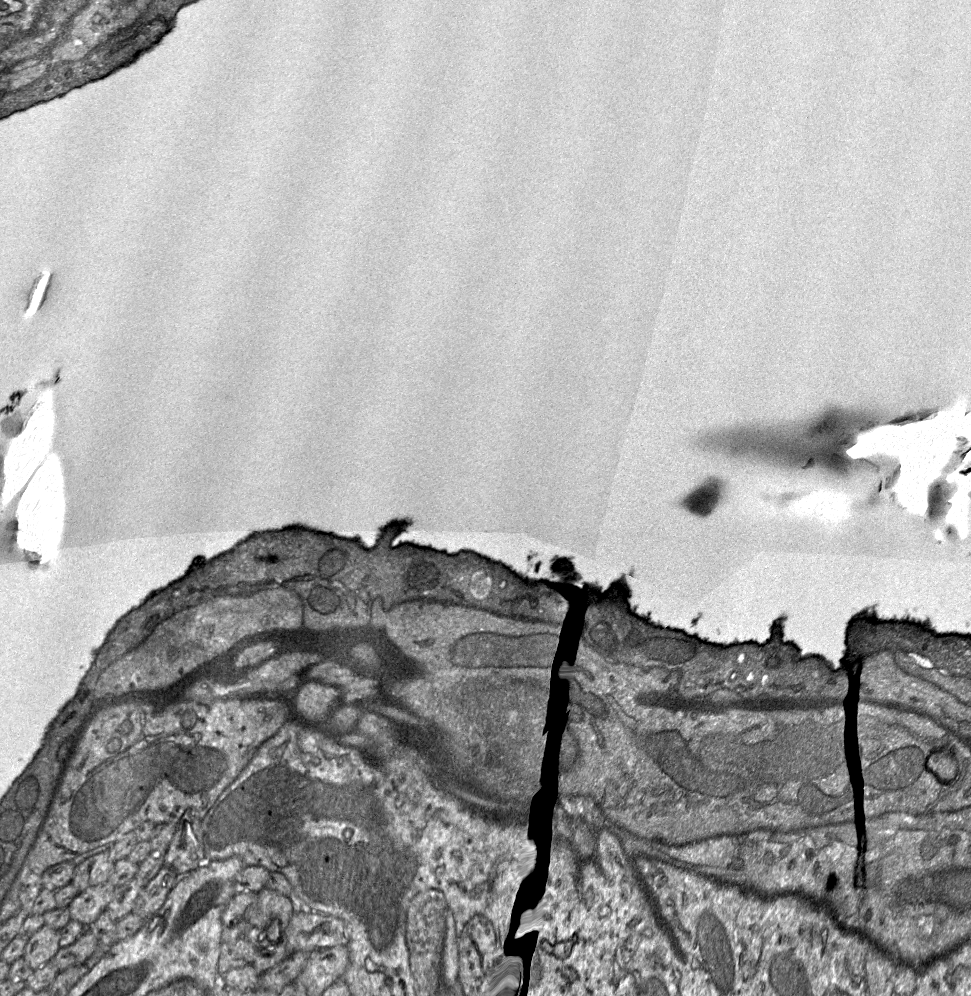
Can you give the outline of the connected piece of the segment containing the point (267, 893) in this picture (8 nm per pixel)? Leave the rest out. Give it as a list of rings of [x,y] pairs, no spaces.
[[[264,888],[251,906],[248,929],[243,937],[259,949],[274,946],[284,939],[294,913],[291,898]]]

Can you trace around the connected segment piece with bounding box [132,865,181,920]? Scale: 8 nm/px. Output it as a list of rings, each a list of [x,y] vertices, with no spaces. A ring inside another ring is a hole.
[[[163,866],[157,875],[143,887],[132,913],[148,920],[163,906],[179,877],[181,876],[178,876],[172,868]]]

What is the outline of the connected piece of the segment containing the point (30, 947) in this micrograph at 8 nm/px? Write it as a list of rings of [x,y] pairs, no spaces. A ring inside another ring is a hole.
[[[45,924],[28,940],[23,957],[33,970],[37,970],[51,962],[60,948],[60,931]]]

